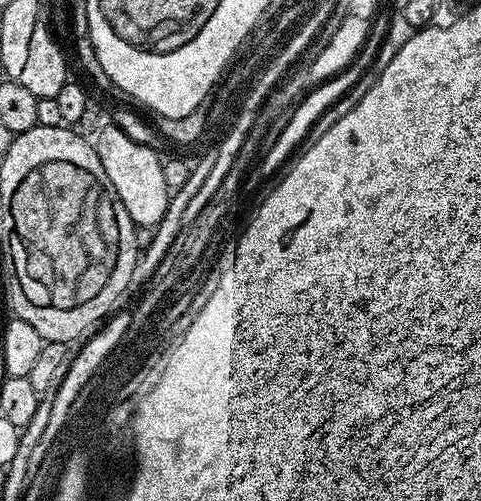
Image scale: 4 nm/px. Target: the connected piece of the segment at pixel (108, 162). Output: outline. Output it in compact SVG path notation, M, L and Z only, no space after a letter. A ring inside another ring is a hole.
M107 125L93 141L97 155L101 159L101 167L105 167L105 175L109 175L109 183L113 183L121 203L125 203L125 211L129 211L129 219L135 225L158 226L165 215L169 190L165 183L163 161L147 145L134 141L123 129L115 125Z

